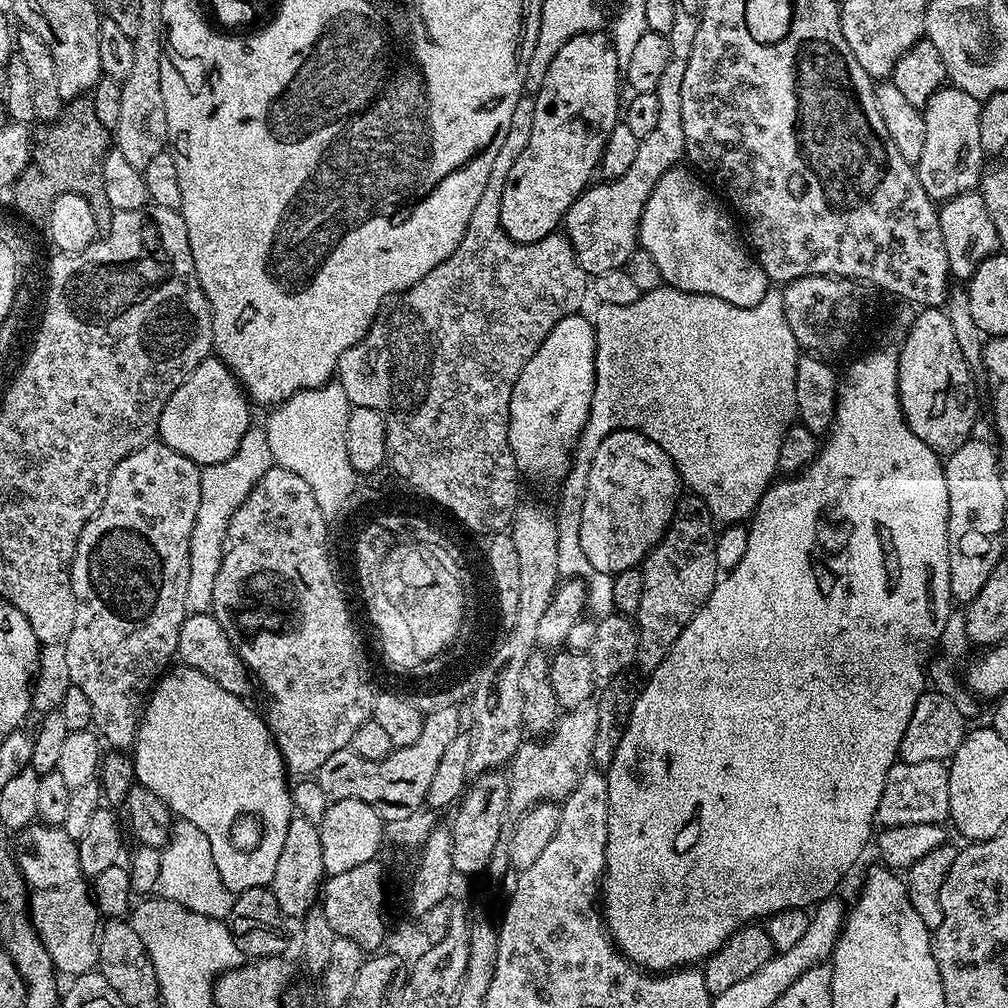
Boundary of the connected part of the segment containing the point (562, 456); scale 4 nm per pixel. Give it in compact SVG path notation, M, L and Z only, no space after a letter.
M581 314L563 316L538 346L538 350L522 366L512 387L508 441L521 473L533 472L548 480L551 476L563 477L569 471L568 456L573 455L574 441L580 437L588 421L592 395L596 385L596 329L593 321Z

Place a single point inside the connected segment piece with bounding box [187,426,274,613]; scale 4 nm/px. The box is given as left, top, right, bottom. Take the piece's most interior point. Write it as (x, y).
(224, 486)

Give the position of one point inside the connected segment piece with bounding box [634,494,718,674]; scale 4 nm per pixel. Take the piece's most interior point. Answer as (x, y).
(680, 572)

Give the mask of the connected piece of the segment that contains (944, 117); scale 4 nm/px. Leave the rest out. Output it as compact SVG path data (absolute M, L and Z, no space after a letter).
M955 86L939 88L924 105L922 111L926 126L922 154L915 170L922 190L934 202L953 200L958 194L971 192L982 179L980 159L986 156L980 145L980 110L982 104L977 97L966 94L966 90Z

